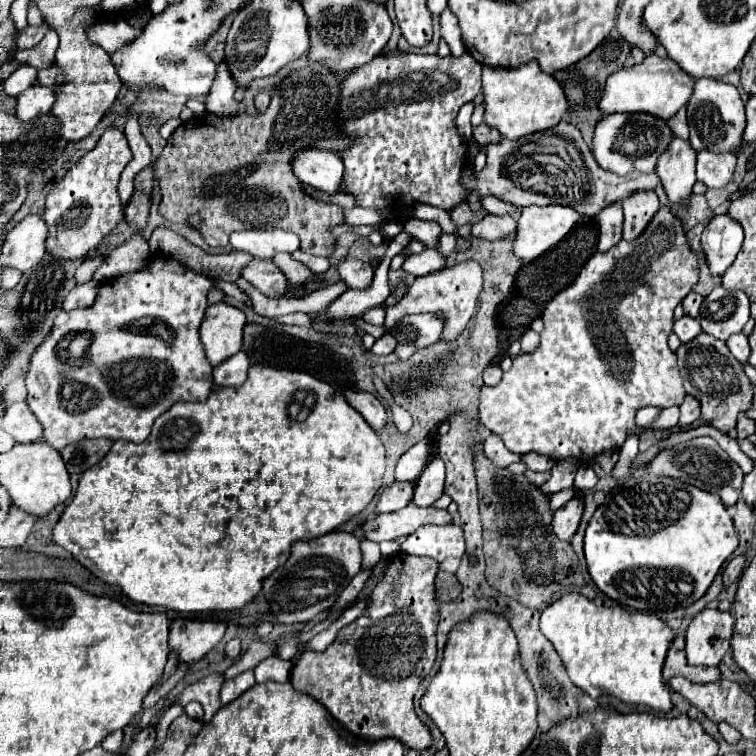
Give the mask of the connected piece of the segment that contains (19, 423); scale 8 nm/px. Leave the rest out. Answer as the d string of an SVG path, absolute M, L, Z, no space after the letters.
M25 402L7 408L1 420L1 428L5 428L17 444L31 444L41 440L41 424Z

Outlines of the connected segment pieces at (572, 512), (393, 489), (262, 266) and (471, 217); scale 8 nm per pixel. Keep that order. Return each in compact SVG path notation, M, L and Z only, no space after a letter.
M579 498L569 500L565 506L561 506L559 510L553 512L553 520L551 520L553 534L559 540L567 540L569 542L573 538L577 526L579 526L581 514L583 514L583 502Z
M395 482L391 484L379 498L377 512L397 512L405 508L413 500L415 486L411 482Z
M253 258L243 270L243 278L247 278L257 290L261 290L265 296L285 296L287 294L287 282L283 272L273 262L263 262Z
M463 200L459 206L455 206L455 210L451 210L451 220L455 222L455 226L465 226L465 224L479 222L483 216L485 216L485 210L481 210L481 212L471 210L467 200Z

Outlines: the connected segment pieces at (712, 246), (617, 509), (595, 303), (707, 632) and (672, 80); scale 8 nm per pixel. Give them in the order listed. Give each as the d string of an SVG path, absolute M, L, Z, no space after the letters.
M727 214L713 216L701 234L701 248L707 258L709 274L721 276L737 258L743 246L743 228Z
M639 472L623 478L613 490L609 490L605 502L597 506L585 528L583 550L589 576L605 596L631 610L661 612L667 608L663 604L669 604L669 610L677 610L697 602L737 544L739 538L733 520L715 494L707 494L675 478Z
M665 206L659 210L659 214L655 214L655 220L651 222L651 226L647 226L647 232L643 232L635 242L619 242L611 252L607 254L593 254L589 258L589 262L579 270L577 278L573 280L573 284L565 290L561 290L545 308L543 312L543 322L545 328L541 332L541 344L535 352L531 354L521 354L513 358L513 366L511 370L507 370L501 378L501 382L497 386L483 386L481 390L481 404L479 404L479 418L481 424L485 428L489 428L491 432L499 434L505 442L505 446L515 452L515 454L527 454L527 452L537 452L543 454L555 462L571 458L581 466L587 466L593 458L597 458L599 454L607 452L607 450L617 450L625 444L627 436L631 432L639 432L639 426L635 424L635 412L643 406L679 406L685 398L685 390L681 384L681 376L677 370L677 358L675 354L669 350L667 346L667 338L673 332L673 310L677 304L681 304L681 300L691 292L691 286L697 282L699 272L697 272L697 258L695 254L689 250L685 232L681 222L671 214L671 210L667 210Z
M705 608L701 610L689 624L685 634L685 650L687 650L687 662L691 666L719 666L725 652L731 648L731 638L735 632L735 620L729 612L719 612L717 608Z
M651 54L643 60L643 64L633 66L633 68L621 68L607 78L599 108L605 114L649 112L663 120L669 120L673 114L677 114L679 108L689 104L689 100L693 96L693 88L695 88L695 78L691 78L687 72L683 72L677 62L673 62L671 58L663 60L657 54Z

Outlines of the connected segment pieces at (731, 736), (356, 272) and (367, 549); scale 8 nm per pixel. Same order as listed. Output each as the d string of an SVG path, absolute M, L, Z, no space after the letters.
M721 722L718 725L719 732L723 738L725 738L725 741L727 741L730 744L737 744L739 740L741 740L741 734L738 730L735 728L731 728L731 726L725 722Z
M345 258L339 264L339 274L343 276L345 284L353 290L367 290L373 282L375 276L375 268L367 262L355 260L355 258Z
M361 540L361 550L363 550L363 566L375 566L381 558L379 544L371 540Z

